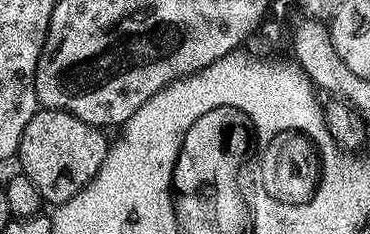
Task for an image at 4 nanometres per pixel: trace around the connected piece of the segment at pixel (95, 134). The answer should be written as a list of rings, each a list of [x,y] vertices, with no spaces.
[[[42,108],[24,126],[16,160],[22,163],[21,175],[26,176],[40,190],[47,205],[57,206],[68,202],[100,170],[108,147],[107,133],[80,122],[72,114],[55,108]]]

